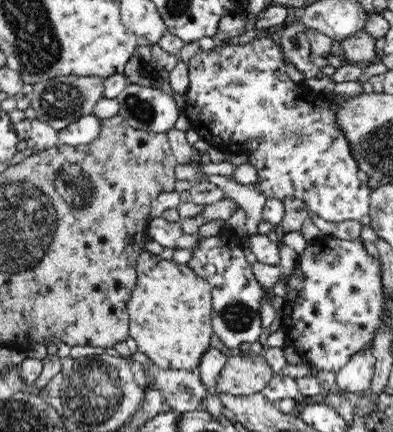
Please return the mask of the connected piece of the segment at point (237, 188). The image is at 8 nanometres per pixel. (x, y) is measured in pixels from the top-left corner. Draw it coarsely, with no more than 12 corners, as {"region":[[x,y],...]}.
{"region":[[214,174],[202,177],[219,186],[244,209],[247,236],[256,234],[266,194]]}

